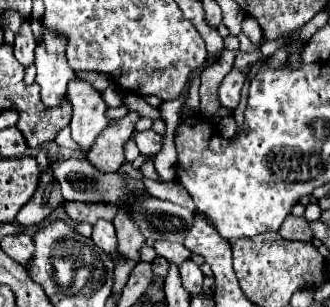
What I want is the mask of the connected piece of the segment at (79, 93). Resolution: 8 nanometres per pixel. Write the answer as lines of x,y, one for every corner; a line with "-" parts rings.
78,77
68,85
68,101
74,107
74,117
70,123
72,139
84,149
90,149
94,139
108,125
106,103
102,101
102,95
92,87
92,83

